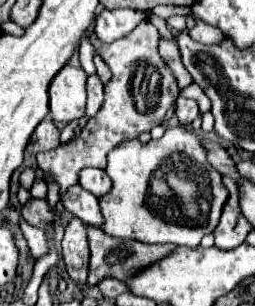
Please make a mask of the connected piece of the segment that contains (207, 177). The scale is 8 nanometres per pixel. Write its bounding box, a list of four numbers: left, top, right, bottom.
[99,127,229,247]

